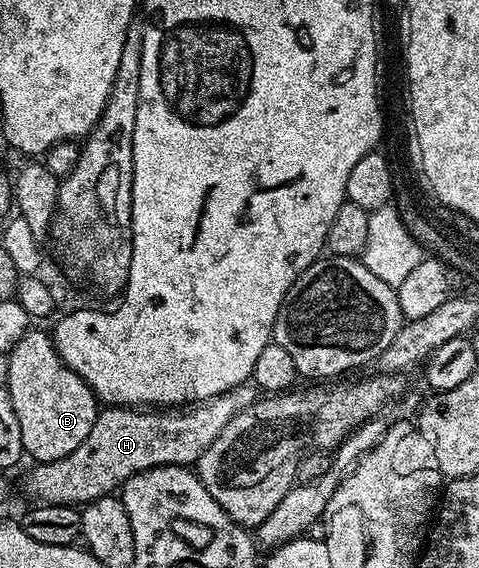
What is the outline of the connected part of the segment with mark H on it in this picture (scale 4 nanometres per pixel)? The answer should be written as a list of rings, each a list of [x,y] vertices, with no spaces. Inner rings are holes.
[[[251,386],[235,387],[213,399],[182,407],[137,409],[105,406],[97,414],[94,429],[66,457],[49,463],[36,463],[24,479],[24,491],[37,504],[80,507],[103,495],[119,492],[132,475],[151,467],[188,467],[199,464],[202,453],[239,411],[245,411],[258,398]]]

